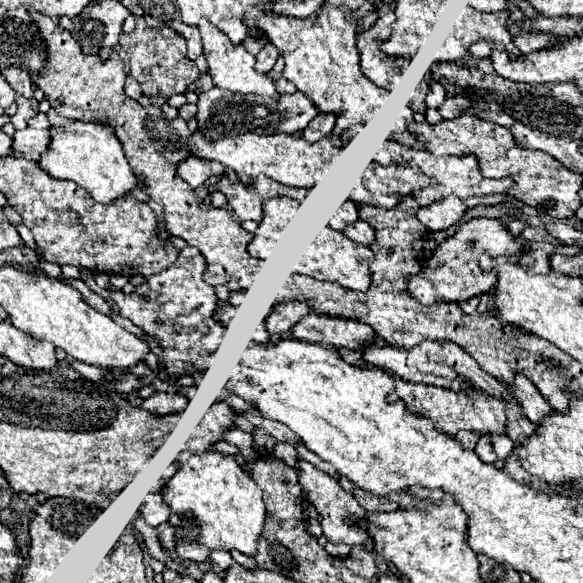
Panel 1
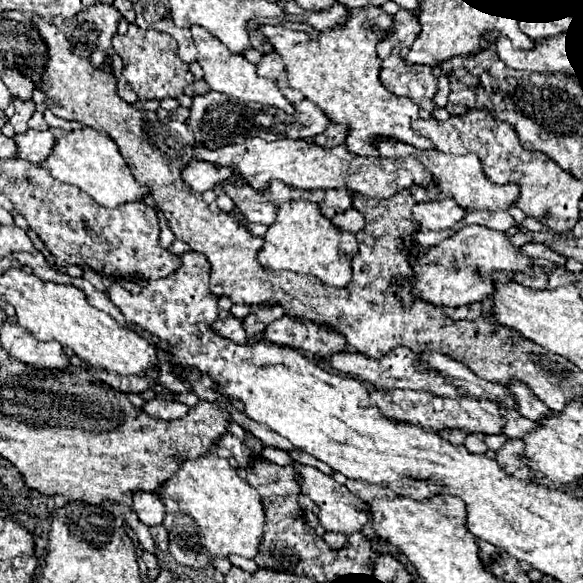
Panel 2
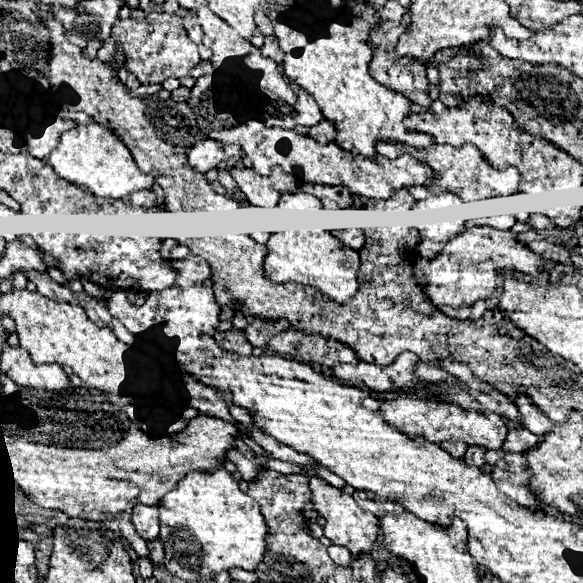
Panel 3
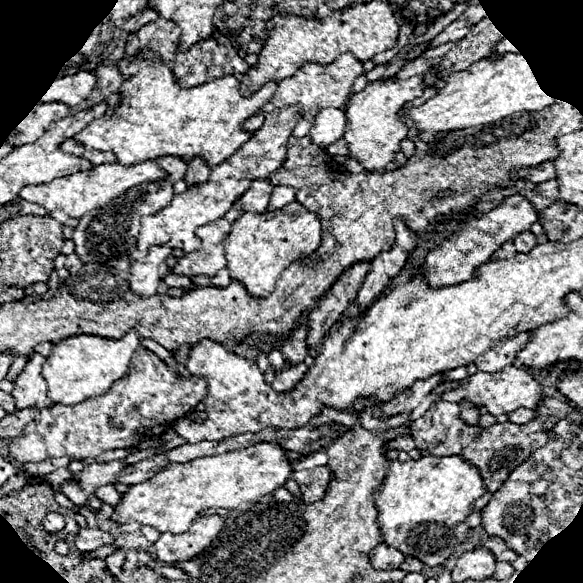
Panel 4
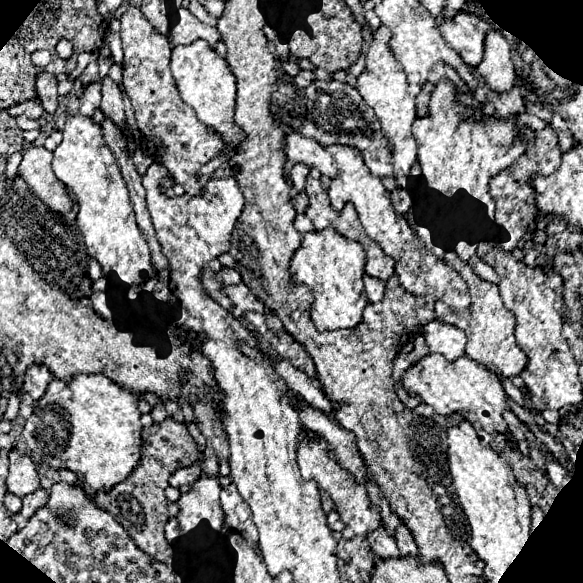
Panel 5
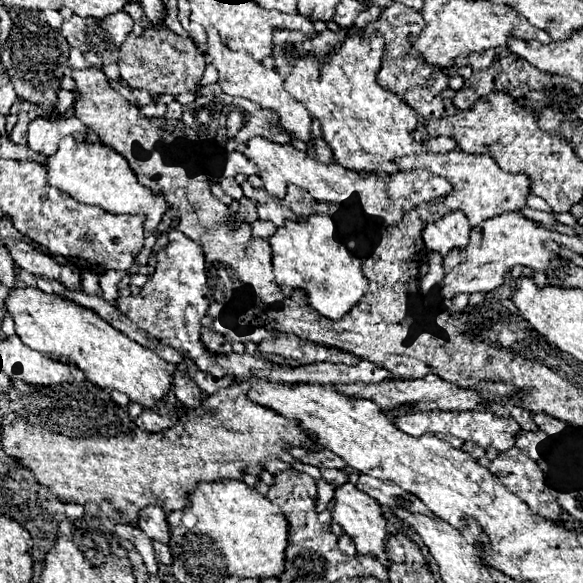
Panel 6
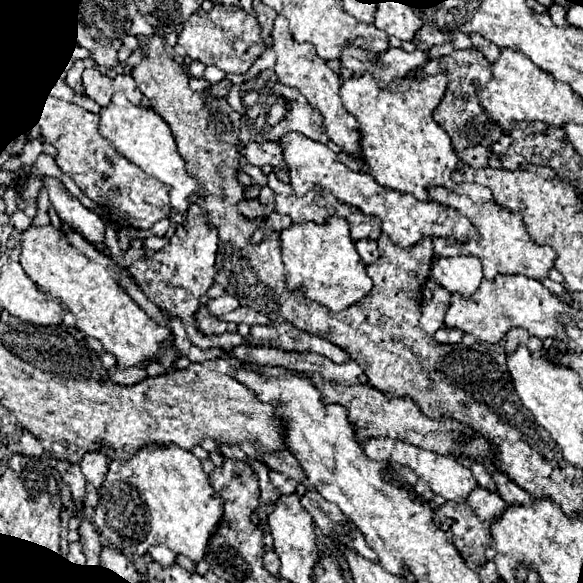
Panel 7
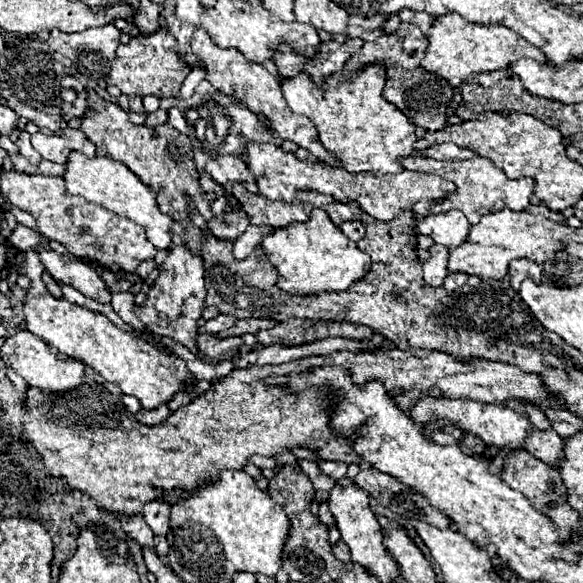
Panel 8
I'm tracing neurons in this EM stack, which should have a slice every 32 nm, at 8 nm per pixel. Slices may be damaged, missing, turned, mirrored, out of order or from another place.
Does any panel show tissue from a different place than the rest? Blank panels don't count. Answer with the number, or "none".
none

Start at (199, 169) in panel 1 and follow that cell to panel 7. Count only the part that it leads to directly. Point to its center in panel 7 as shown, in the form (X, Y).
(268, 154)

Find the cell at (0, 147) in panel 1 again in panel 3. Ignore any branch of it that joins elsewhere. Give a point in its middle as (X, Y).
(4, 140)

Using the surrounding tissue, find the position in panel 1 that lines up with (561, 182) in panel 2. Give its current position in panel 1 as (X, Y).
(562, 173)

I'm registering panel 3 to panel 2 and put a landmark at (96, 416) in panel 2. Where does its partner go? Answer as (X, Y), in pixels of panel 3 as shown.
(95, 433)

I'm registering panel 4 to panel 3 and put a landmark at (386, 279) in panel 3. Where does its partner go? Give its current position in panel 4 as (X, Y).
(330, 193)

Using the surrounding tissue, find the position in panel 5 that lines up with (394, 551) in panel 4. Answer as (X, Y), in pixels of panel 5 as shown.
(42, 389)

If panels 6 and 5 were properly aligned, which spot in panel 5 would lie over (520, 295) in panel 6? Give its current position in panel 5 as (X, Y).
(459, 437)

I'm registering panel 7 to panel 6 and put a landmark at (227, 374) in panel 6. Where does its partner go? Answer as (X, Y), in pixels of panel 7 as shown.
(213, 349)

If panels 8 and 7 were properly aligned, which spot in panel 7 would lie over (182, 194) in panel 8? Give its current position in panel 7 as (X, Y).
(214, 167)

